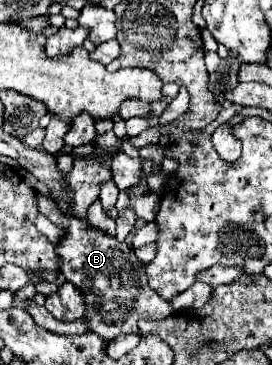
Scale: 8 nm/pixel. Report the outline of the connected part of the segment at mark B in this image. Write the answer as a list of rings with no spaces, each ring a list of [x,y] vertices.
[[[38,194],[38,206],[40,212],[46,214],[52,222],[68,230],[66,238],[56,246],[56,252],[64,262],[62,274],[66,280],[82,290],[86,306],[84,320],[90,332],[98,334],[102,340],[112,340],[120,334],[136,334],[140,318],[154,320],[174,314],[174,308],[162,300],[156,290],[150,290],[146,282],[146,264],[134,256],[134,250],[126,242],[120,242],[118,238],[90,226],[88,222],[82,222],[80,218],[62,216],[54,208],[50,196]]]

